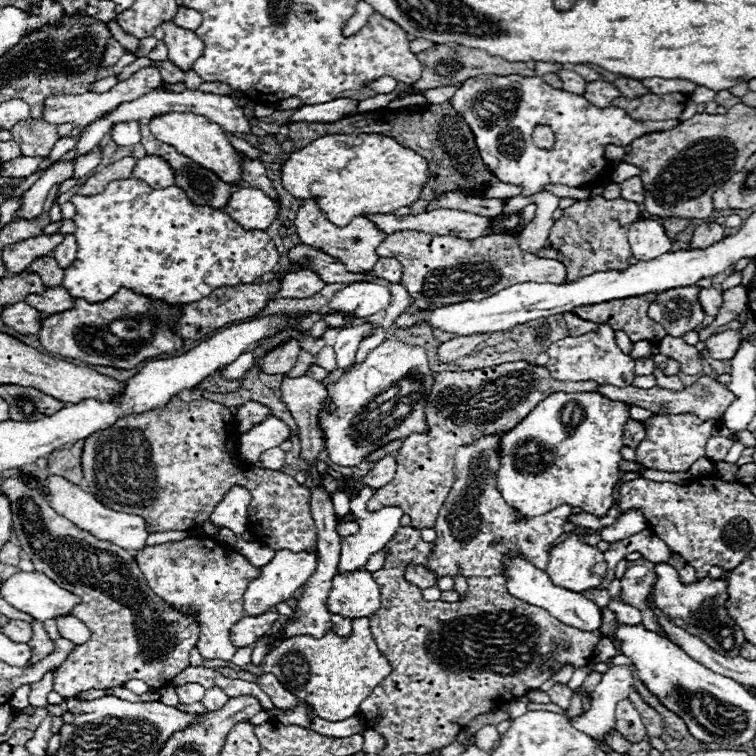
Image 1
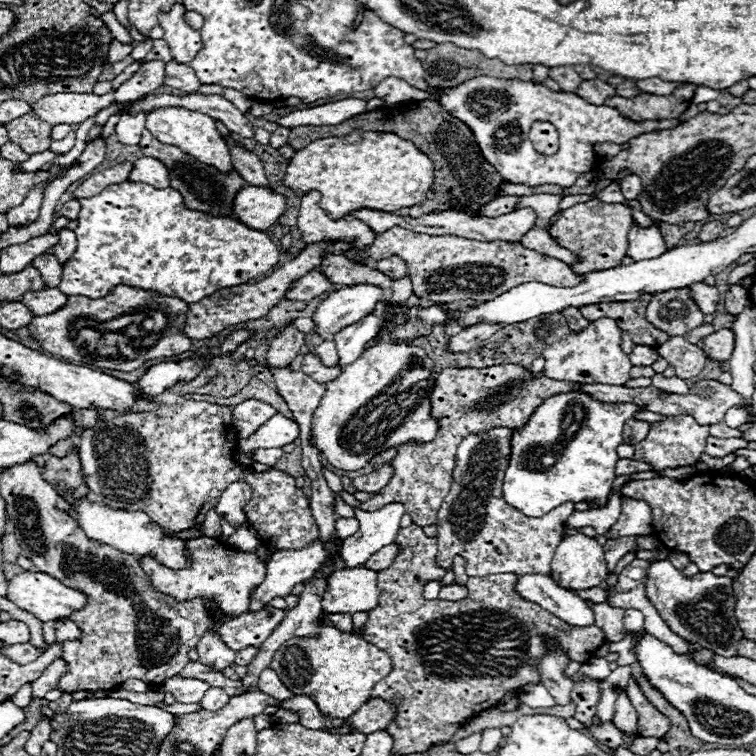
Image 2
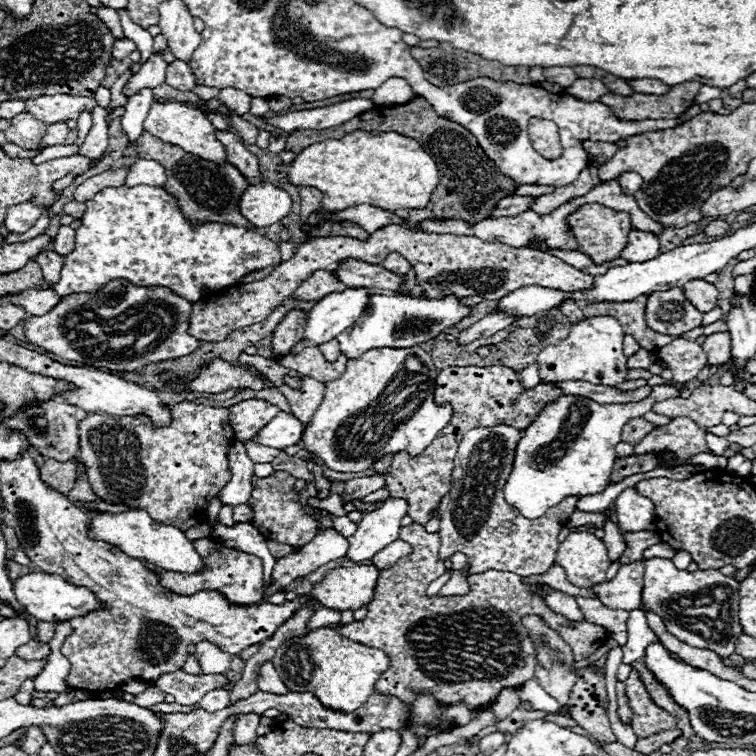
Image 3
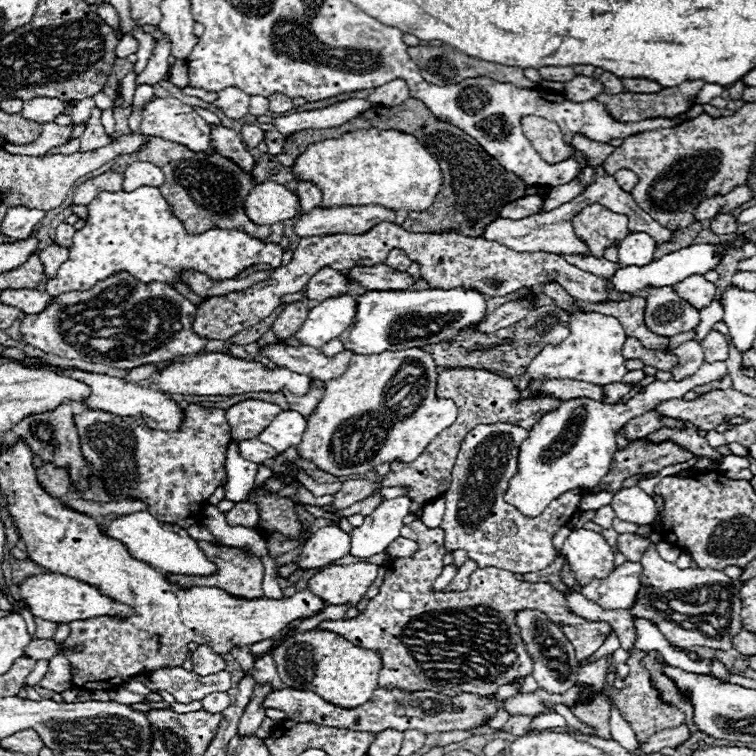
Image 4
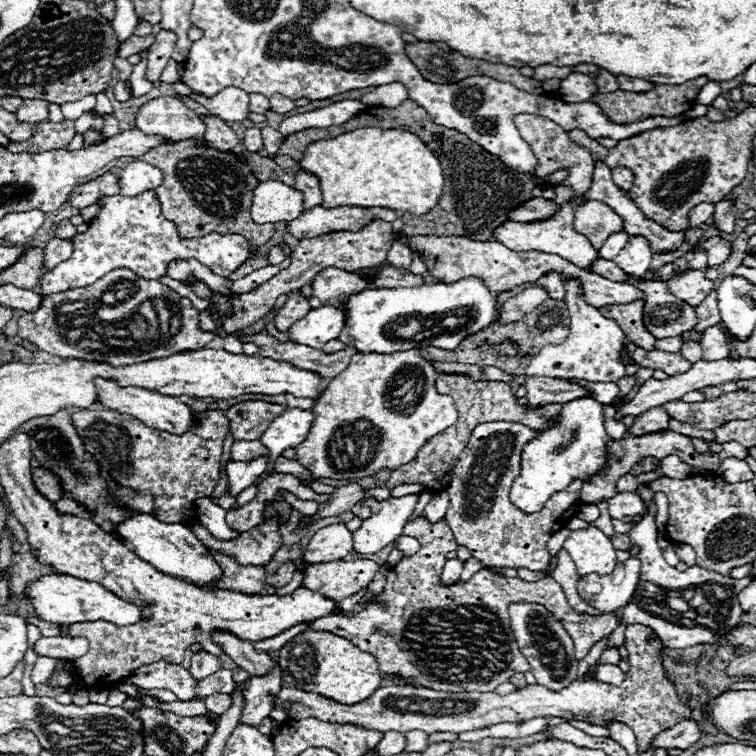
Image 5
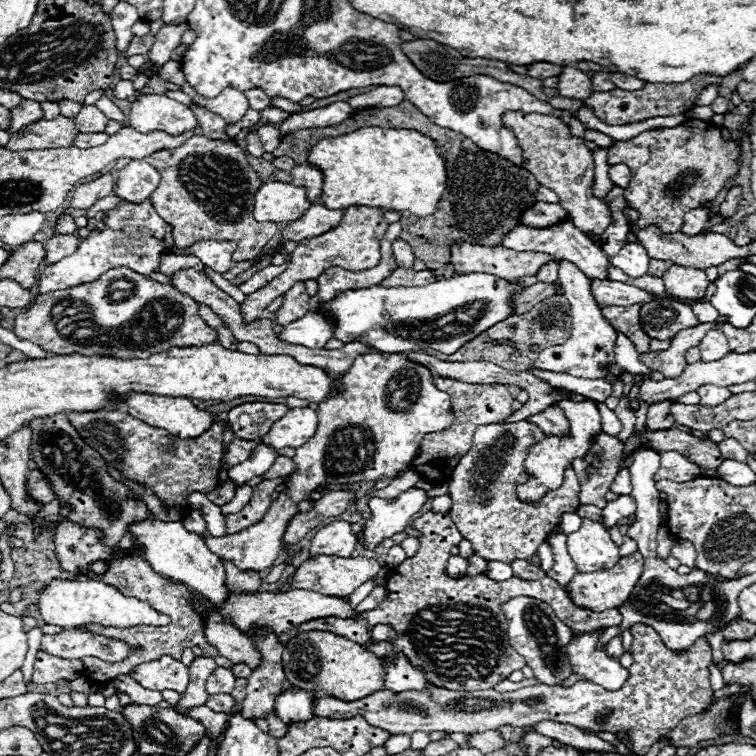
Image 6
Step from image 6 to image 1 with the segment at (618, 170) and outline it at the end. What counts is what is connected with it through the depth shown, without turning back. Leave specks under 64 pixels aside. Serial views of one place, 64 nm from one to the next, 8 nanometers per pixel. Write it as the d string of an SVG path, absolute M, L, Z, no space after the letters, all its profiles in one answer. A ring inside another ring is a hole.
M632 176L632 178L624 180L620 184L620 188L622 188L622 196L626 200L632 200L632 202L642 204L642 200L644 200L644 184L642 184L642 180L638 176Z

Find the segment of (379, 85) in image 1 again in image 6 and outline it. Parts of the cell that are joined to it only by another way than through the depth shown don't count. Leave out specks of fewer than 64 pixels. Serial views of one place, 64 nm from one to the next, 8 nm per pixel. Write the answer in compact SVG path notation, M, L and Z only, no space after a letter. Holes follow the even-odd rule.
M380 86L368 94L362 94L362 96L354 96L350 98L348 102L354 106L354 108L370 108L370 106L398 106L400 102L404 100L404 92L398 88L398 86Z

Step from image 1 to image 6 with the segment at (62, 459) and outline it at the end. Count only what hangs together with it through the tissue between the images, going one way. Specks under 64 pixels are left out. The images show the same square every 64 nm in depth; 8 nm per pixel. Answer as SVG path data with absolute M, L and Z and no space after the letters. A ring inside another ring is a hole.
M32 470L30 476L28 476L28 492L34 500L46 504L46 502L52 502L56 500L56 494L52 492L46 476L40 472L40 470Z

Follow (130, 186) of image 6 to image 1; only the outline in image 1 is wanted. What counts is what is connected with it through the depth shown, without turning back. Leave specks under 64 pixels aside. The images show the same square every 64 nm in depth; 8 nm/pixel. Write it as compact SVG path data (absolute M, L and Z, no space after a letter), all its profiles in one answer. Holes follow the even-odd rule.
M146 154L136 162L132 176L138 180L144 180L152 188L168 188L174 184L172 166L160 156L152 156L152 154Z

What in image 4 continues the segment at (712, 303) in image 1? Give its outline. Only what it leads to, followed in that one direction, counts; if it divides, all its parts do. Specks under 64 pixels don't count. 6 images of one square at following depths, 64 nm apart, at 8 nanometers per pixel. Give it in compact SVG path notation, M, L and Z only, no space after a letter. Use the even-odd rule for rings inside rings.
M690 276L688 280L682 280L674 286L678 296L688 300L696 310L702 310L710 306L710 302L716 298L718 290L712 282L708 282L704 276Z

